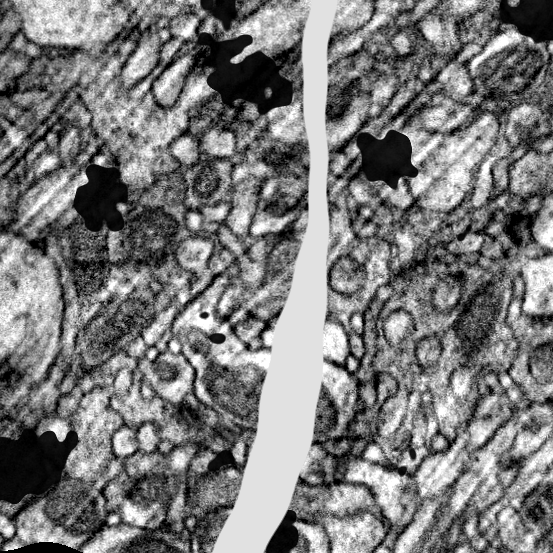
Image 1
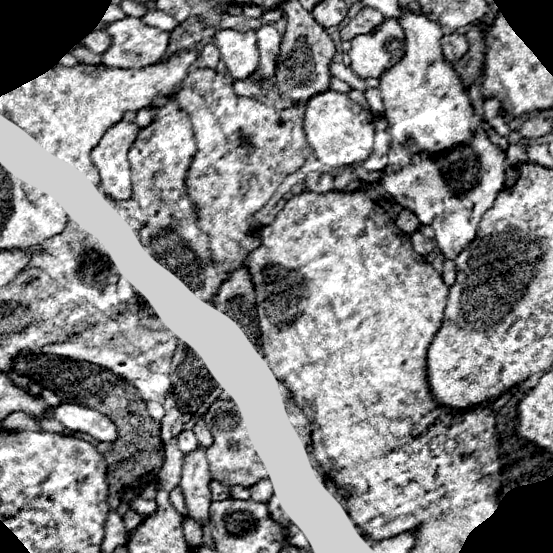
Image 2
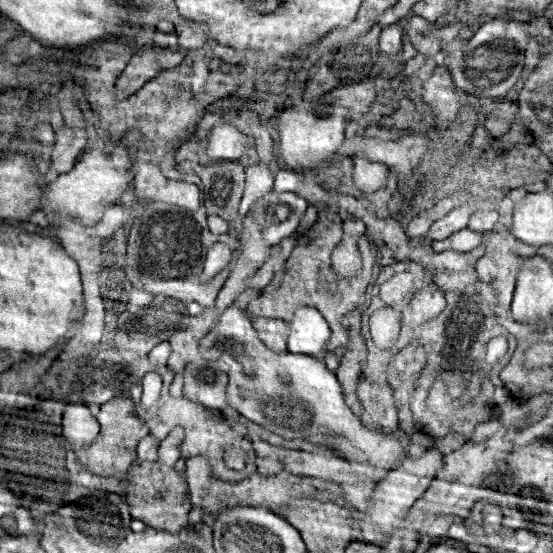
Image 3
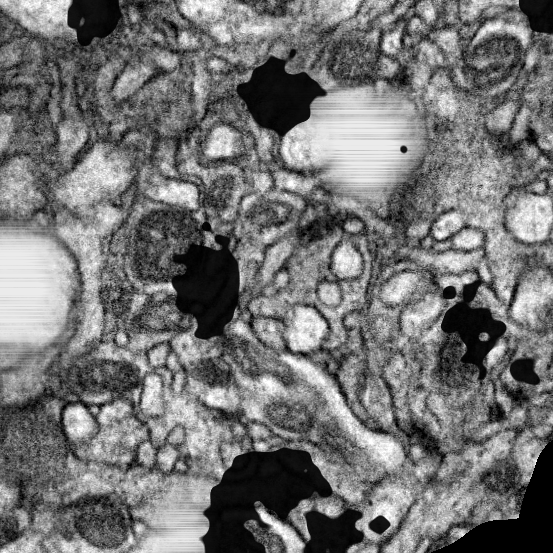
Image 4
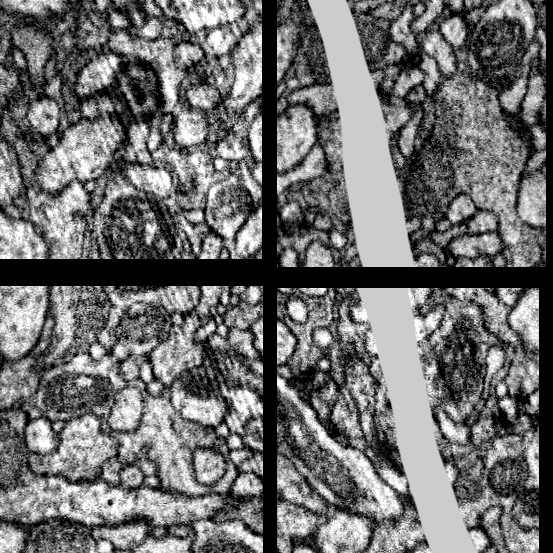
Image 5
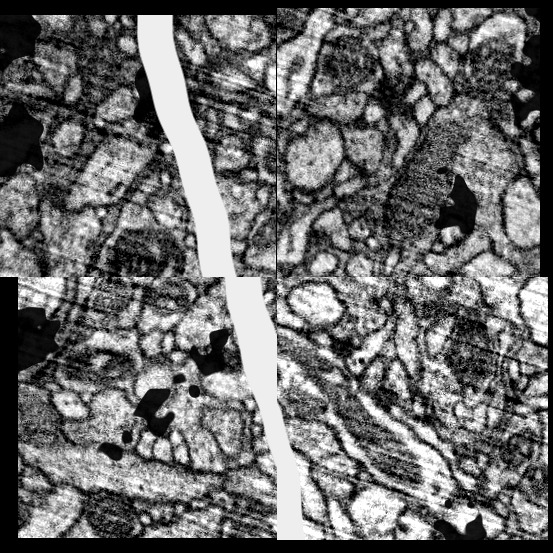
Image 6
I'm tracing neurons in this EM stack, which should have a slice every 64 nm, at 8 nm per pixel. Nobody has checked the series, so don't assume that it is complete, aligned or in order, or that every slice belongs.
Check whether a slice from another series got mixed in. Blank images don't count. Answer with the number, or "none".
2

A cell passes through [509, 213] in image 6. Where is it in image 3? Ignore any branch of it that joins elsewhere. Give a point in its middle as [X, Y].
[536, 220]

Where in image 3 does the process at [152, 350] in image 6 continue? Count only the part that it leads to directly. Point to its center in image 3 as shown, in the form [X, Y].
[163, 351]

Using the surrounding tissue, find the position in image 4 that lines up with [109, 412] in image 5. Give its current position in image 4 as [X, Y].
[139, 398]

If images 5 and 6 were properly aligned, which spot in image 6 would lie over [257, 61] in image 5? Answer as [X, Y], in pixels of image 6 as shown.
[286, 79]

